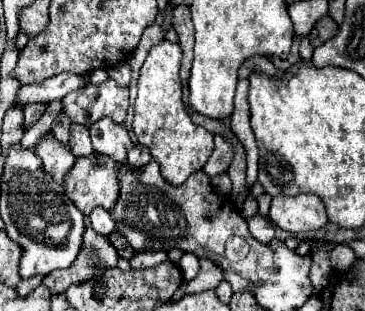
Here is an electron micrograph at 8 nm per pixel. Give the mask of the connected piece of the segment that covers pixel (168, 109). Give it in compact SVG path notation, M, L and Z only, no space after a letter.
M163 40L151 48L145 64L141 66L133 118L133 132L139 144L149 148L151 156L161 166L161 176L173 186L181 186L193 172L199 172L213 152L213 134L203 126L193 124L191 116L185 110L179 76L181 60L183 52L179 44L173 44L169 40Z

